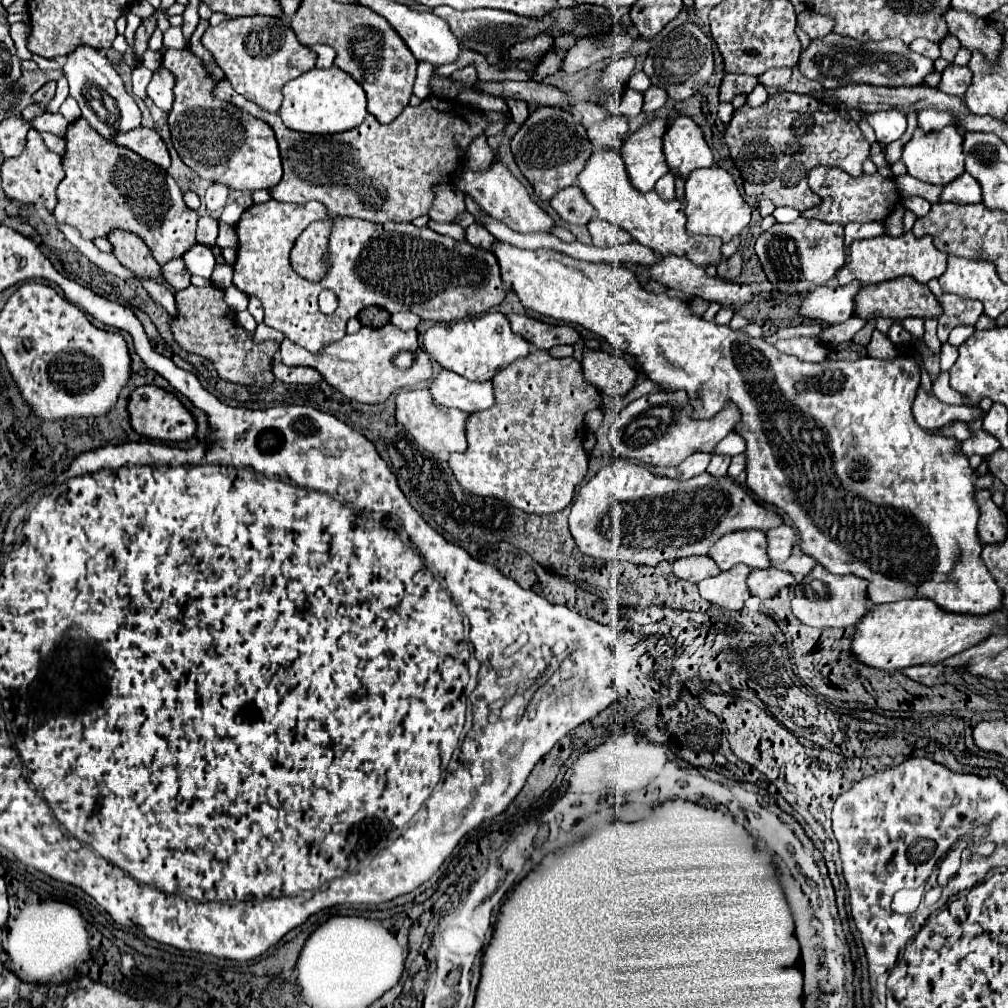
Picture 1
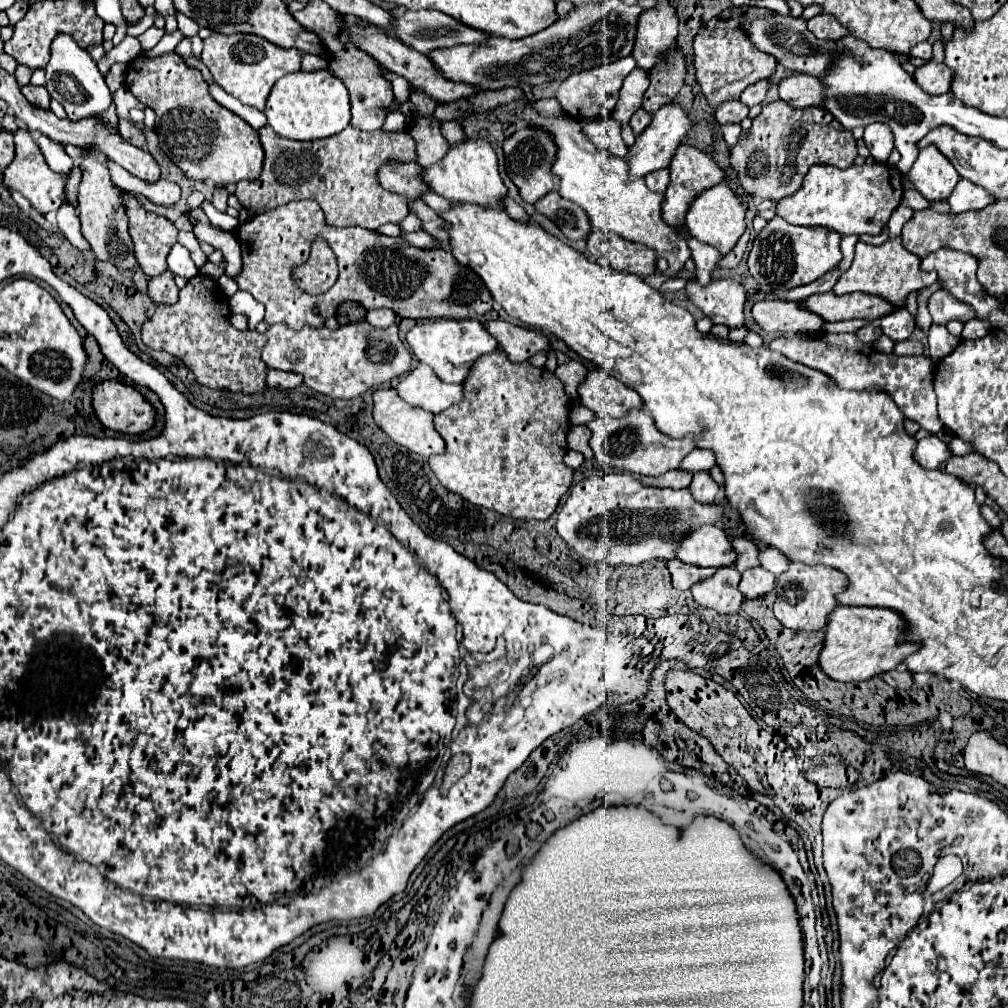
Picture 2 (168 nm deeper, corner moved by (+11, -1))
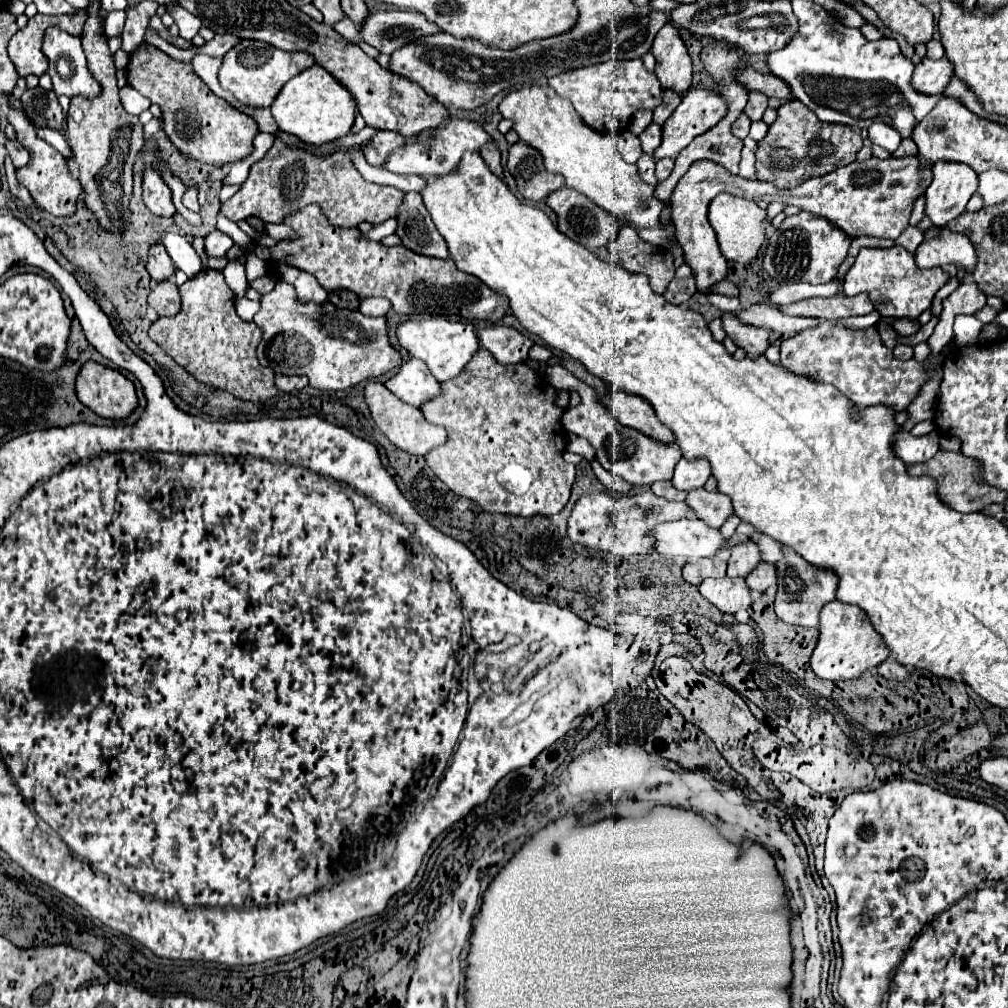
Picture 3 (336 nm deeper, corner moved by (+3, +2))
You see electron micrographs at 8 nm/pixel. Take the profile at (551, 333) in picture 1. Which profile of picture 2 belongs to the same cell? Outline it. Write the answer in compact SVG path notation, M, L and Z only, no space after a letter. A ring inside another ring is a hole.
M491 320L491 322L487 322L485 328L497 340L499 348L503 352L507 352L507 358L511 362L525 362L537 352L547 352L549 372L555 372L557 358L555 358L555 352L549 350L547 338L543 334L503 322L503 320Z

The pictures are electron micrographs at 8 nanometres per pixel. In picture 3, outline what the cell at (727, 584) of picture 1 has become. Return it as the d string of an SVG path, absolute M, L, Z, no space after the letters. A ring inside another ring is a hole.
M743 577L705 579L699 585L699 593L723 613L737 613L751 605L749 589Z

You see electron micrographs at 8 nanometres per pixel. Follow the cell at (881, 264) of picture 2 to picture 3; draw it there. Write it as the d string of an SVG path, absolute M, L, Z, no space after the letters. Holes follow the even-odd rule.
M899 245L889 249L861 249L855 265L845 275L843 295L853 297L857 293L869 293L881 317L917 319L925 309L929 309L933 295L947 283L947 279L949 275L941 267L919 269L915 265L915 255Z

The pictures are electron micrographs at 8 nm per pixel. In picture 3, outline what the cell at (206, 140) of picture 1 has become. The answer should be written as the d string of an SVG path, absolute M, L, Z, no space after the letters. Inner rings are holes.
M139 45L139 49L135 49L129 57L127 83L145 95L151 103L161 107L163 131L175 149L185 157L213 167L223 167L253 153L257 121L233 109L225 99L217 97L193 71L191 63L175 61L153 45Z

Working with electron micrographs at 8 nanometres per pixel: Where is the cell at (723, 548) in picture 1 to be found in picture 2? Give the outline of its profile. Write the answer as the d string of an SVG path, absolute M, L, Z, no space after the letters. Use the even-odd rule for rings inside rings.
M719 526L695 528L683 536L683 540L679 540L679 548L675 548L675 556L687 564L711 568L733 566L737 558L729 536Z

